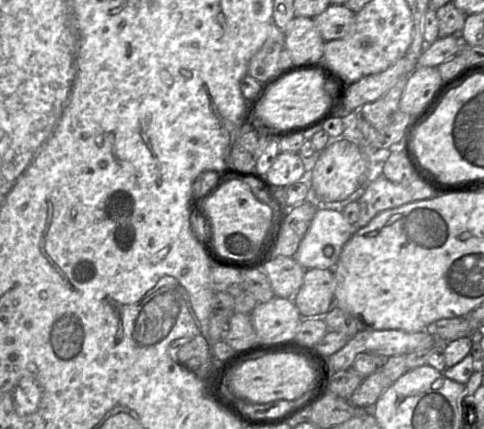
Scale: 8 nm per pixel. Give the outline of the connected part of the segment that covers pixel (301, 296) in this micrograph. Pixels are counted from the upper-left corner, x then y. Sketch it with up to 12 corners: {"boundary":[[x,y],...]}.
{"boundary":[[311,268],[292,301],[303,318],[334,305],[334,269]]}

